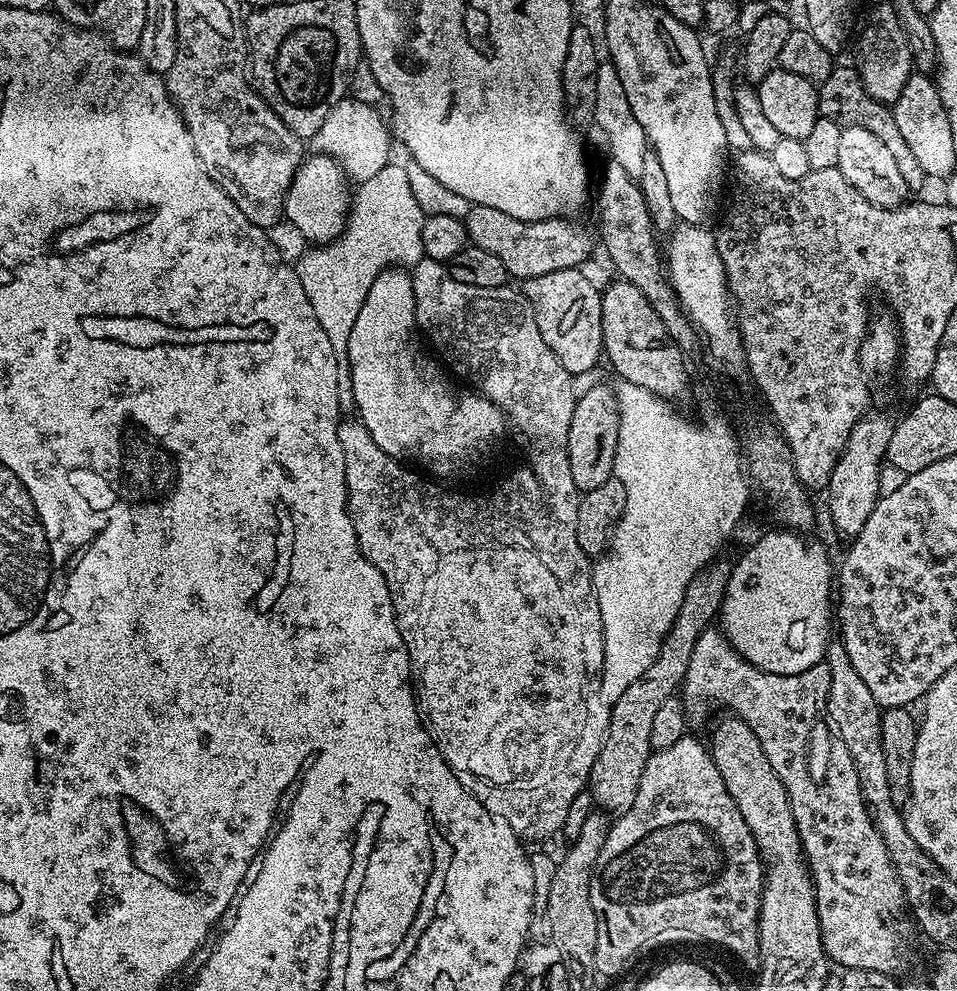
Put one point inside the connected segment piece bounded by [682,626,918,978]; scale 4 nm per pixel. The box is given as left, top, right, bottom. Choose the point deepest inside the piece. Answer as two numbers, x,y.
865,925

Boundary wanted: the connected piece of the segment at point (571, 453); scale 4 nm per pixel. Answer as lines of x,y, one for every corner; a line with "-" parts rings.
607,382
595,384
590,390
579,393
574,406
574,418
570,418
568,431
568,461
570,462
570,478
574,478
576,491
583,494
614,475
614,454
618,450
618,422
622,415
622,400
616,397
616,392

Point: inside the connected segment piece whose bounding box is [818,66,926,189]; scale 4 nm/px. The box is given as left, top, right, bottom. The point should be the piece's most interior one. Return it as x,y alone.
843,96

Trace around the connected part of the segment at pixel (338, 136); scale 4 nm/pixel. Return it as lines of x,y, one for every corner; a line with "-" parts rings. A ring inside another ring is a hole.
351,98
339,100
330,110
326,122
318,126
318,130
310,138
315,151
322,156
328,156
340,164
340,169
349,181
361,184
373,174
378,174
393,159
392,144
394,136
390,124
385,117
380,116
377,105
366,105
364,102

